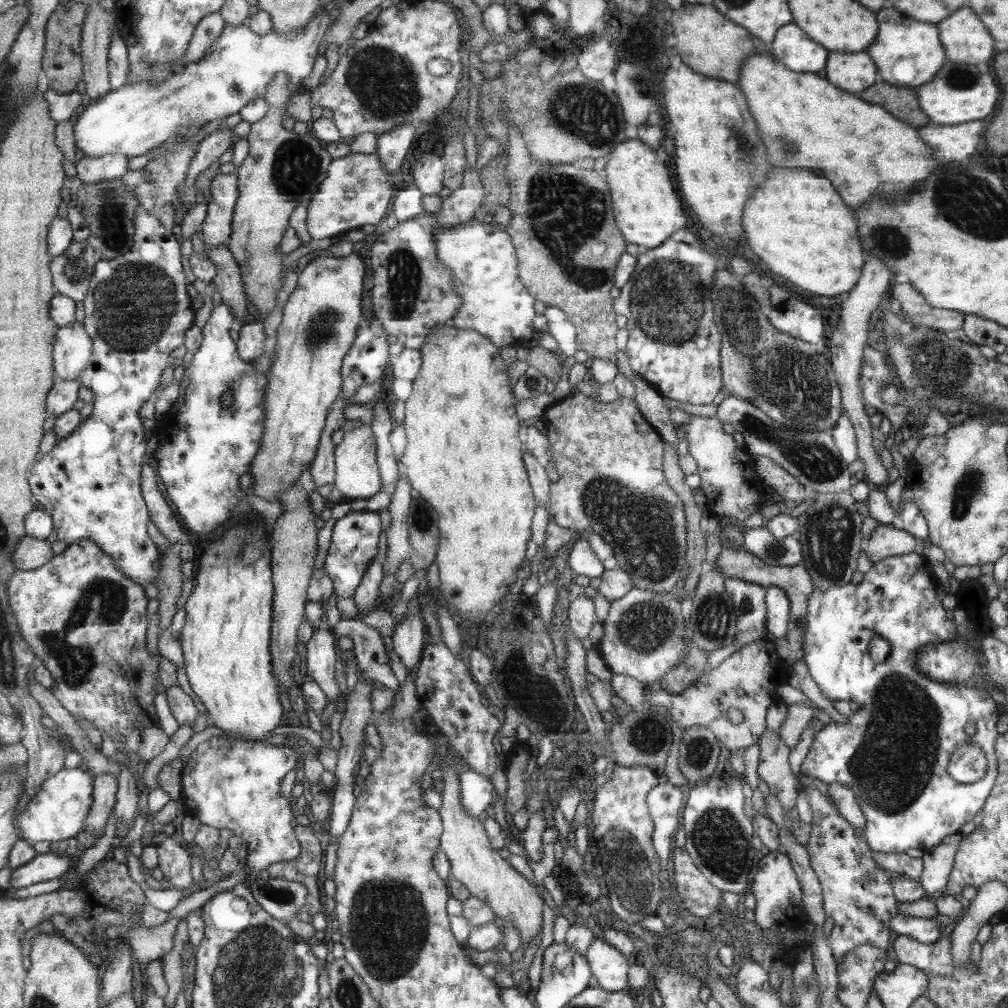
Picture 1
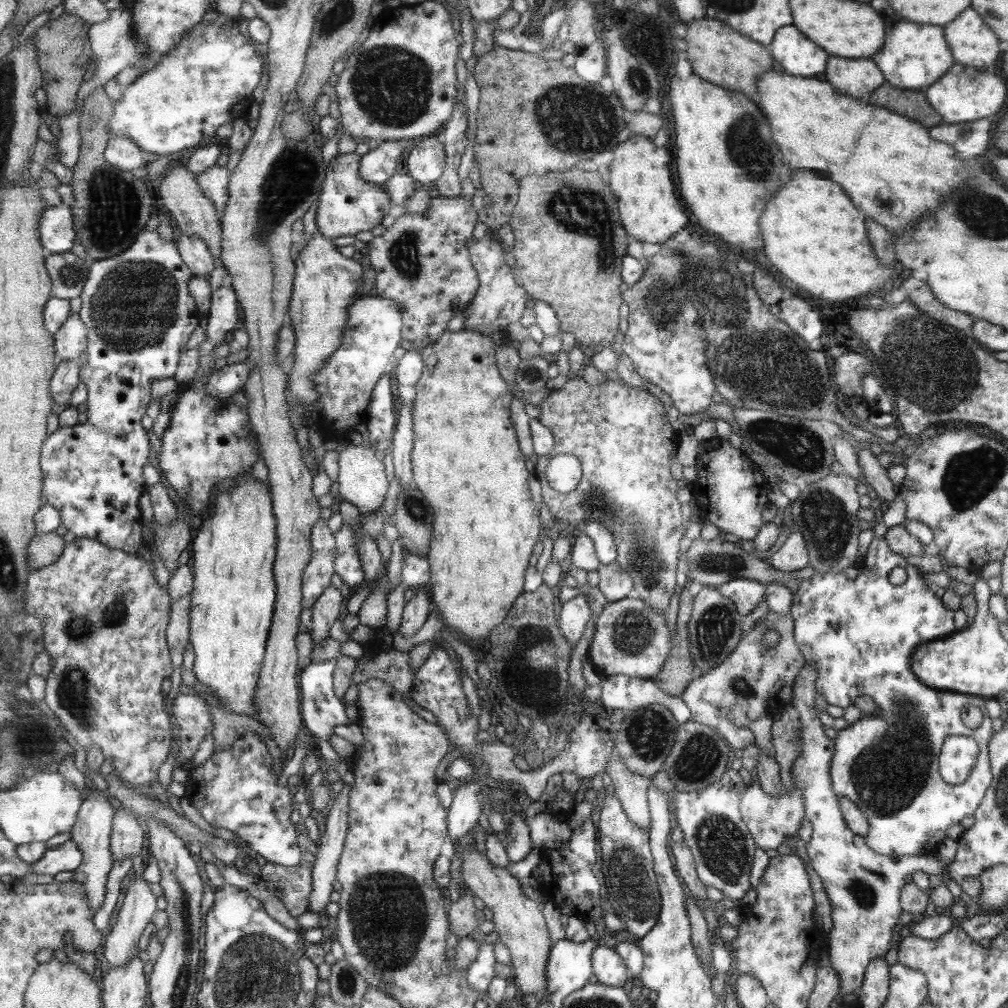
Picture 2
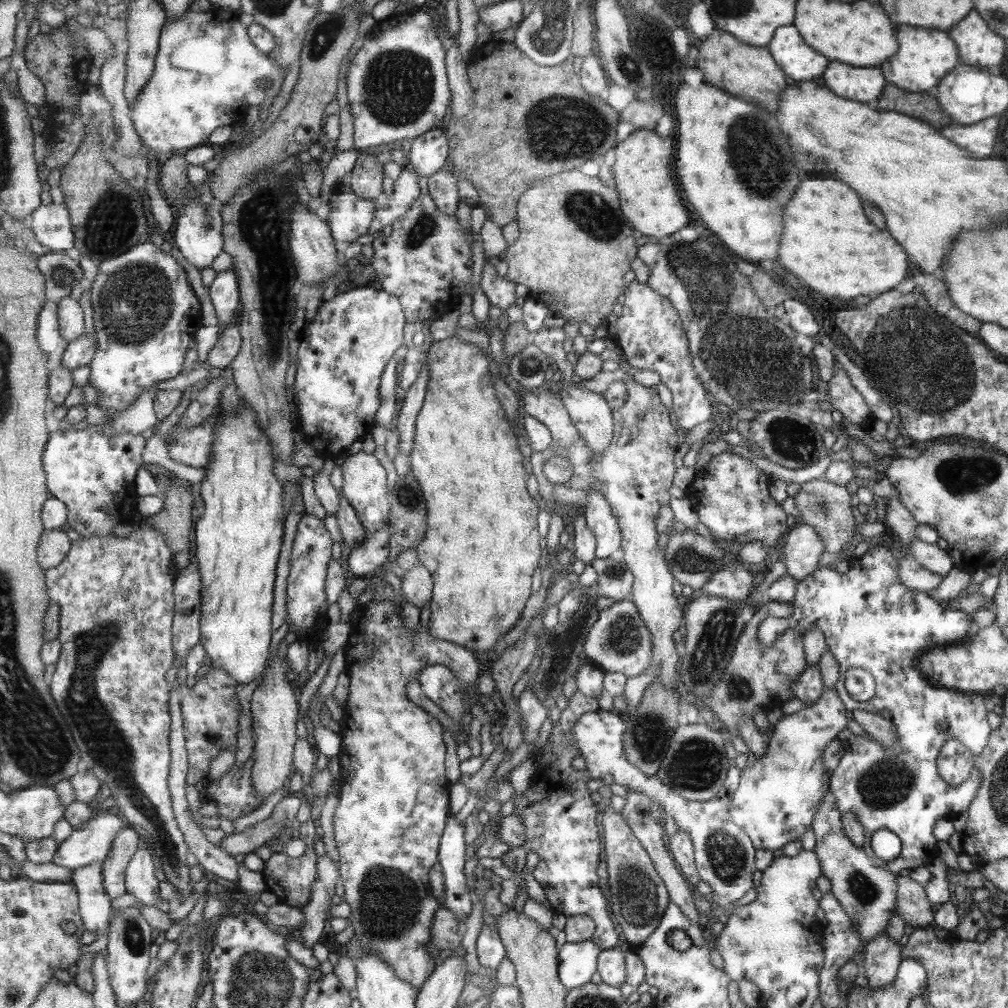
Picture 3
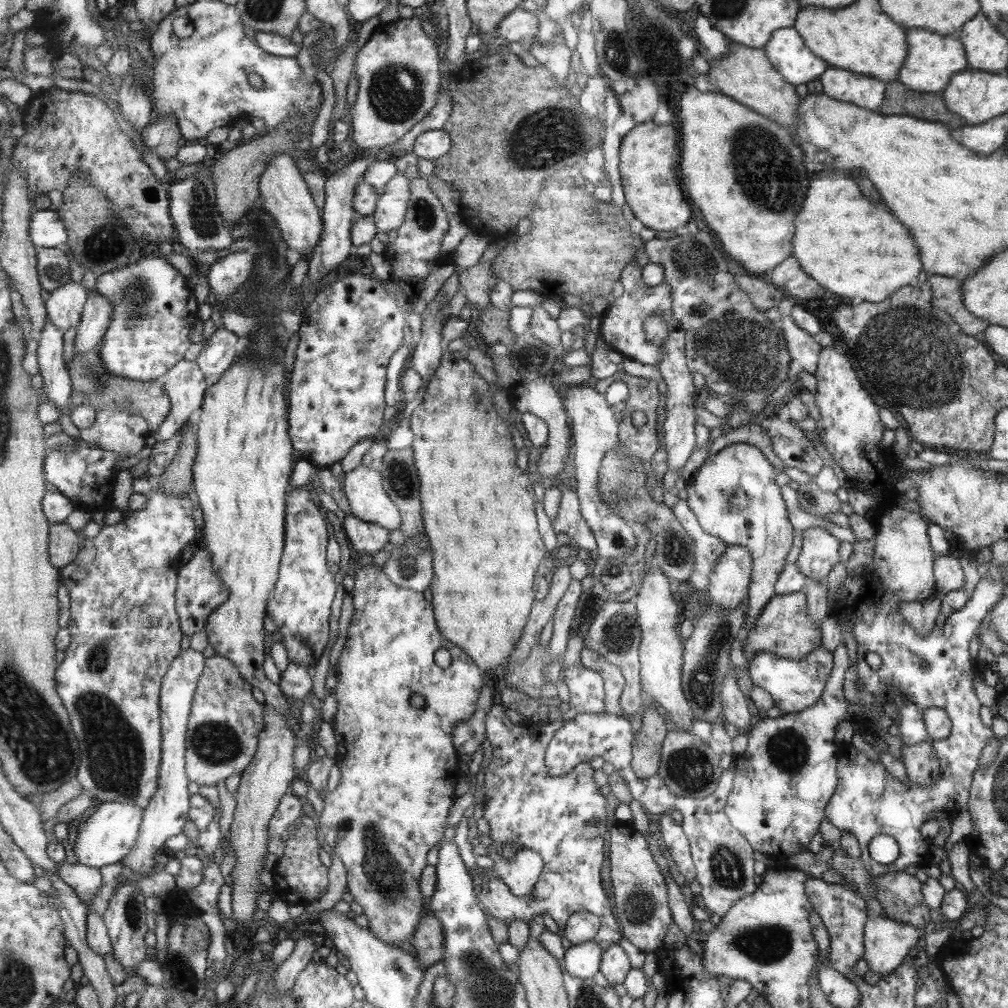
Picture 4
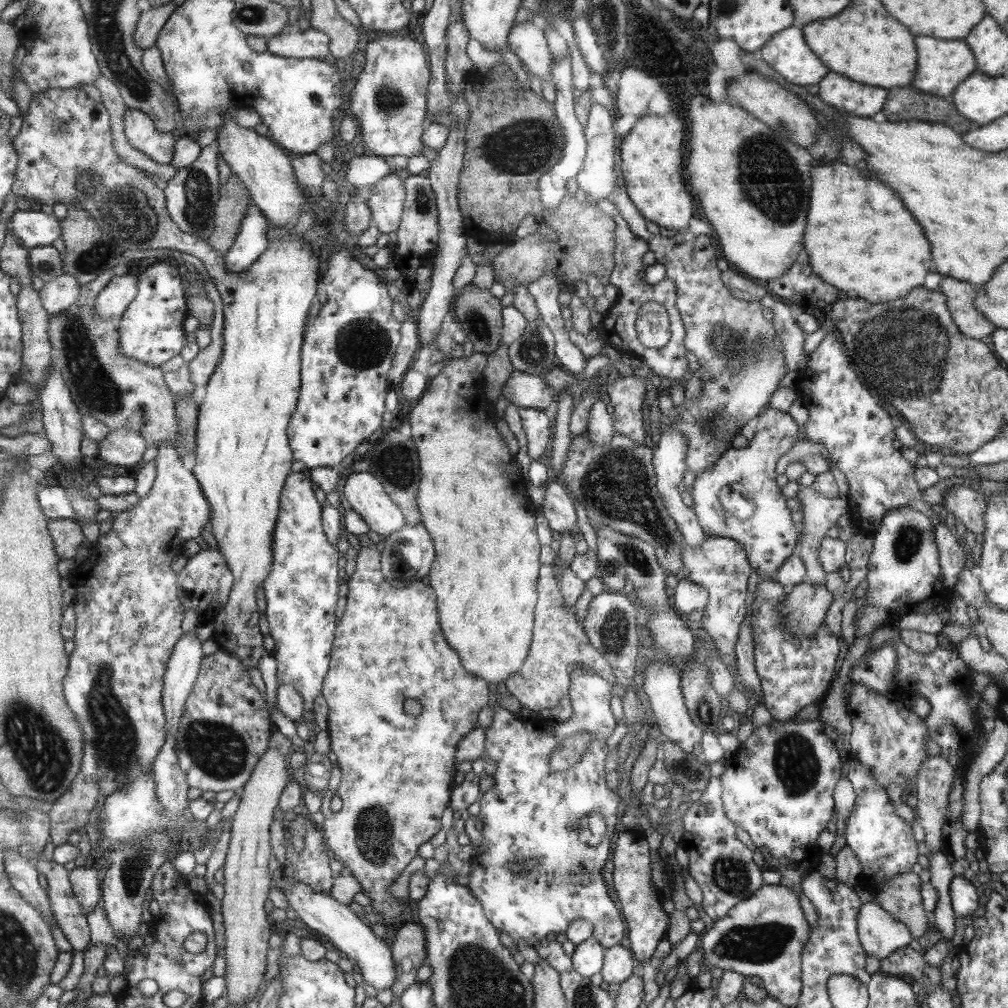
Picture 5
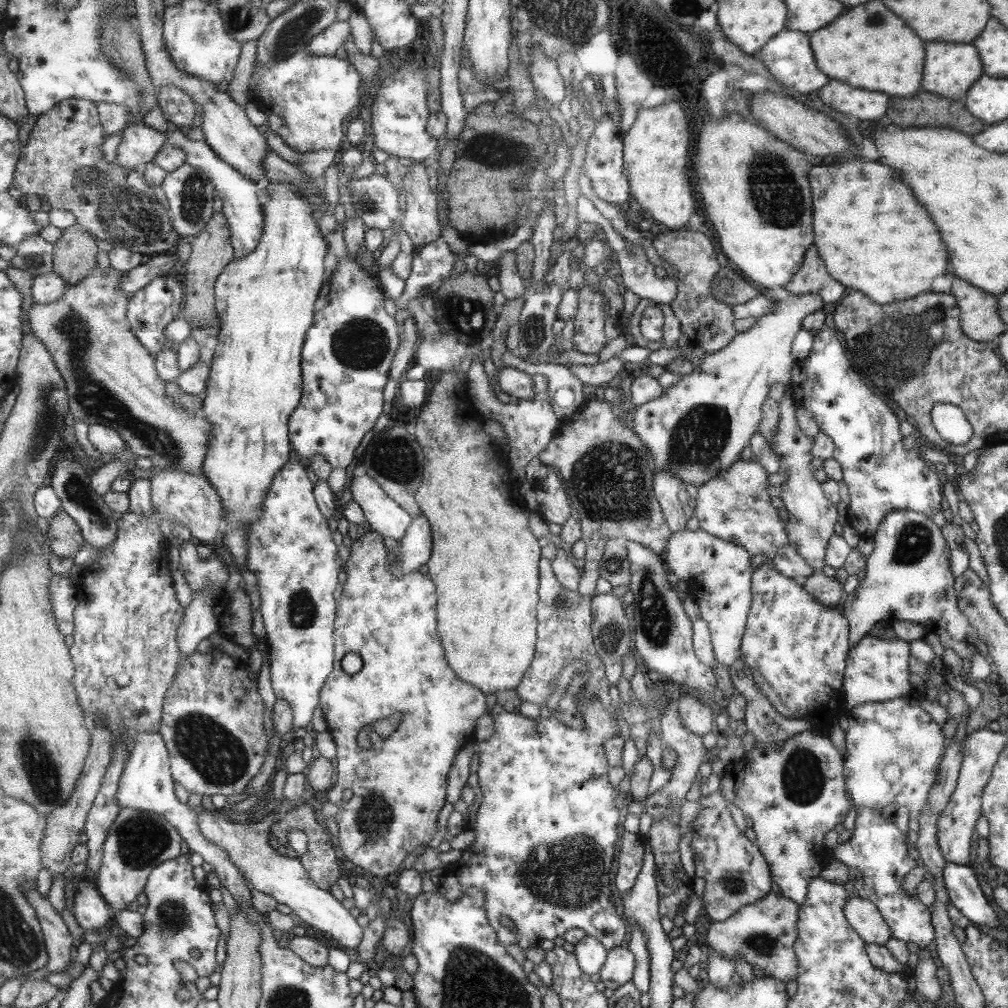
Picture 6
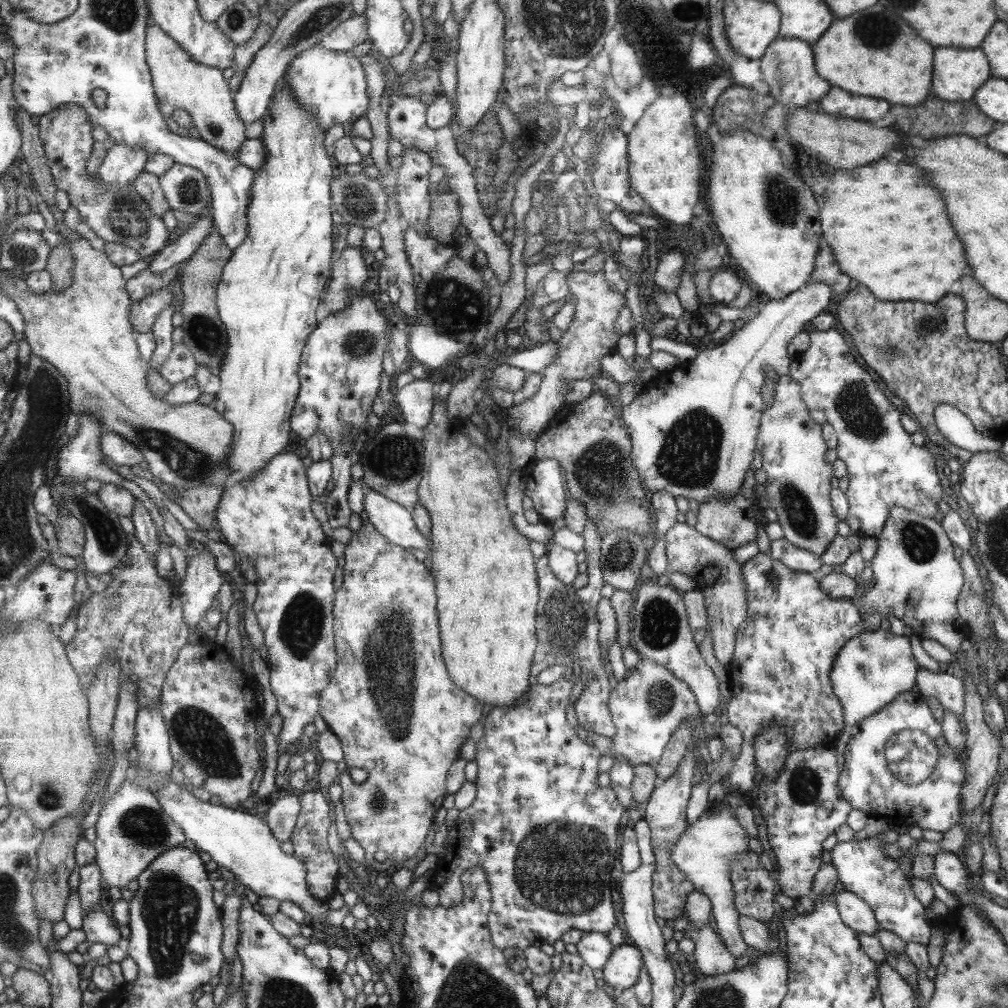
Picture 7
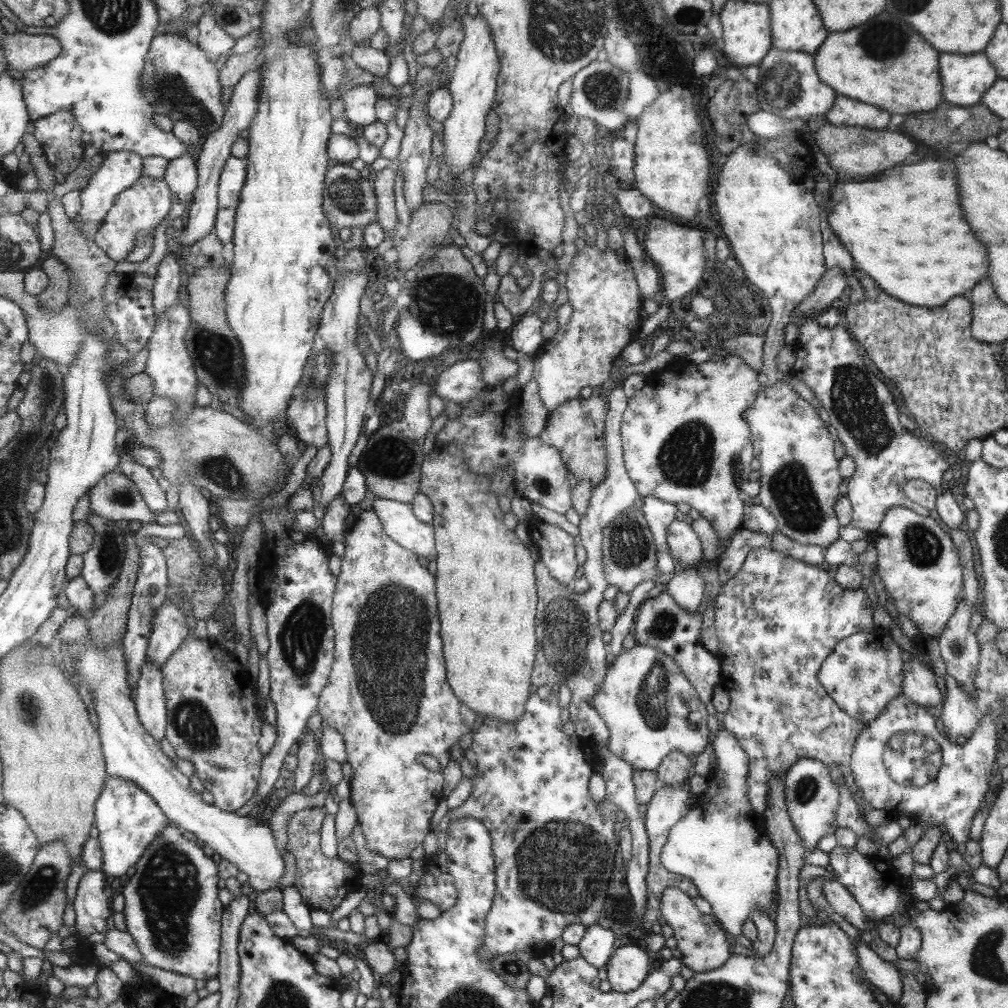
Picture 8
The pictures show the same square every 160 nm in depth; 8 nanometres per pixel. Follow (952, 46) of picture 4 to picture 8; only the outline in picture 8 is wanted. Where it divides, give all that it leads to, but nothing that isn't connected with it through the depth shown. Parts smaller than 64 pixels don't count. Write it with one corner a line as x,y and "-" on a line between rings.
941,54
941,80
945,80
945,100
954,106
979,105
984,92
997,78
996,69
986,54

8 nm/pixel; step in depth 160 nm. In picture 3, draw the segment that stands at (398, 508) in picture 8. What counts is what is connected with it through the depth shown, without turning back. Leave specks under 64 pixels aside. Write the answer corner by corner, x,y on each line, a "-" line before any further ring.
358,451
353,455
346,455
340,464
342,476
340,496
351,505
366,532
383,529
383,526
386,526
387,510
390,510
389,504
385,500
385,494
387,494
385,470
377,459
373,453
365,454
363,451

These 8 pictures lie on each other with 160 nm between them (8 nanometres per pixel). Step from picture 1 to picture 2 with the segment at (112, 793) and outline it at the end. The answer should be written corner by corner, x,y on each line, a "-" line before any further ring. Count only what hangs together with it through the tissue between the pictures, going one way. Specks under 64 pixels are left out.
95,791
87,796
84,800
80,815
78,816
76,827
73,828
72,840
80,845
80,852
84,853
83,862
75,871
75,880
85,885
89,902
93,912
96,913
103,900
105,900
105,892
107,892
107,876
113,870
113,862
115,862
112,853
112,836
114,829
114,814
116,813
111,800
107,798
104,791

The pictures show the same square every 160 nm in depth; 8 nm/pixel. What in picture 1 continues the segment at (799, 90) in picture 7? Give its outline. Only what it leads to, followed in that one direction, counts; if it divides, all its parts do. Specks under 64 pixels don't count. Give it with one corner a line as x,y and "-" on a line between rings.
784,24
768,47
793,72
816,73
824,68
829,53
828,49
811,42
795,24

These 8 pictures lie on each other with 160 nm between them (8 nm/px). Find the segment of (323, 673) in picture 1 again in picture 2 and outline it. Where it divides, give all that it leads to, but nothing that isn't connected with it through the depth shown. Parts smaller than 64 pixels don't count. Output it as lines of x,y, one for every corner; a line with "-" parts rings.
329,585
312,604
310,640
312,645
329,638
329,629
333,626
335,619
344,615
344,602
339,591

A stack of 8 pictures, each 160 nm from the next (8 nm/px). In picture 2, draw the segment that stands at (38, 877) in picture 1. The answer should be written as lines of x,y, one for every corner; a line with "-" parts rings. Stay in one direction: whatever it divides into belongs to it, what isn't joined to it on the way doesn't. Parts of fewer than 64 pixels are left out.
70,840
61,846
47,849
44,857
31,865
31,868
37,874
56,877
60,872
77,870
83,859
84,853
80,852
80,845

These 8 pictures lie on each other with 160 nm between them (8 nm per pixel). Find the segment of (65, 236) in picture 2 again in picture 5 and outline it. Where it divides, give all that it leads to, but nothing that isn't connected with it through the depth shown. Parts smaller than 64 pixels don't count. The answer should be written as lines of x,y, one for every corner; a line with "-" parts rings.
16,210
7,222
6,236
11,234
19,237
28,248
55,244
63,235
62,222
52,214
29,210

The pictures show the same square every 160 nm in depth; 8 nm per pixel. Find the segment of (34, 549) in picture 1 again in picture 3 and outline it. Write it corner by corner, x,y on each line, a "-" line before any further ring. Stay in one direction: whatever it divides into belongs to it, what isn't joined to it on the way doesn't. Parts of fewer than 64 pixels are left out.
61,528
45,529
38,548
39,561
45,569
60,565
71,550
73,540

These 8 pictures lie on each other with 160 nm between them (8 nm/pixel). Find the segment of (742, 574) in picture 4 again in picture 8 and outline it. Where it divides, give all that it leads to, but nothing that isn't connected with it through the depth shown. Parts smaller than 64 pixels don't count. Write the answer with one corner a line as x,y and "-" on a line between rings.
675,519
666,530
666,543
673,560
679,560
682,568
694,566
702,559
702,548
689,524

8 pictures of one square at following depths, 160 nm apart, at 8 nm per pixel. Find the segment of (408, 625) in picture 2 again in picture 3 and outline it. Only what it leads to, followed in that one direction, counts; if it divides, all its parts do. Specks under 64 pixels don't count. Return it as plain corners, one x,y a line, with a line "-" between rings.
419,561
404,571
401,589
407,602
419,608
425,606
432,595
432,578
429,571

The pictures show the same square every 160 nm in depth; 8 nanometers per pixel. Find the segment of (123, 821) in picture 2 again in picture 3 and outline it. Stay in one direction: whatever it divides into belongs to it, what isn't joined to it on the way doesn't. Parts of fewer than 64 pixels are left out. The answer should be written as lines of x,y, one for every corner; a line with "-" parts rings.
129,825
123,827
113,844
104,860
104,883
107,894
111,898
119,898
128,893
126,870
140,848
140,830

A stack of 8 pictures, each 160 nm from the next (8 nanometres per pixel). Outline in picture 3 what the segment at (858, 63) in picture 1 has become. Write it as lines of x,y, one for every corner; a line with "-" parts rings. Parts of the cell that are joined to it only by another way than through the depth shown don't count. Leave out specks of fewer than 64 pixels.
841,61
829,62
822,77
824,86
838,97
872,105
880,98
887,83
880,67
853,68

